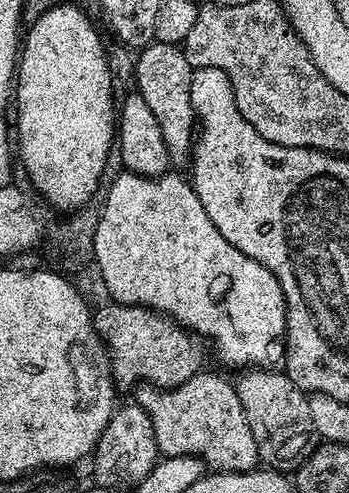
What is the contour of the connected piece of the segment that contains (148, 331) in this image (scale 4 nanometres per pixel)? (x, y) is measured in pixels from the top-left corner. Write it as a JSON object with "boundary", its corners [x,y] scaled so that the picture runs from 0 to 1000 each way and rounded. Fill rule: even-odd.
{"boundary":[[[304,611],[284,631],[266,633],[269,663],[281,669],[281,682],[301,696],[315,716],[315,753],[327,761],[327,775],[341,787],[433,777],[456,789],[510,785],[527,773],[570,759],[579,744],[579,696],[582,690],[556,673],[533,669],[484,639],[467,639],[461,631],[441,631],[433,623],[381,623],[352,615]]]}

